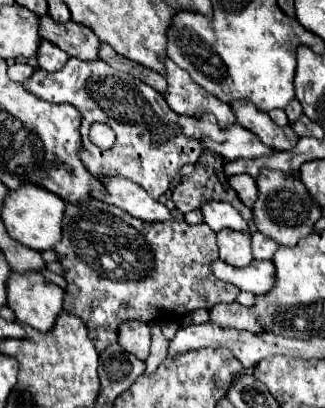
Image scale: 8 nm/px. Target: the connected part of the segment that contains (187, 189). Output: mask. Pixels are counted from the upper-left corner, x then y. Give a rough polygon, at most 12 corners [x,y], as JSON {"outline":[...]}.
{"outline":[[205,152],[191,176],[173,188],[173,204],[185,214],[203,202],[235,206],[249,224],[253,212],[229,186],[223,158]]}

